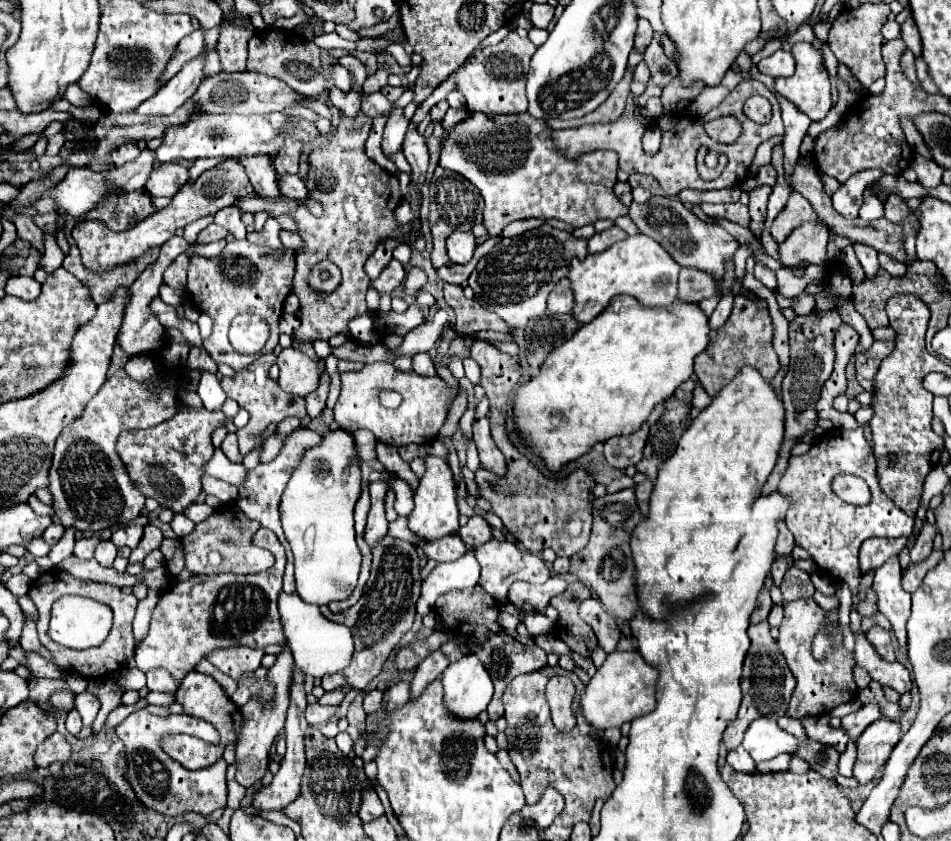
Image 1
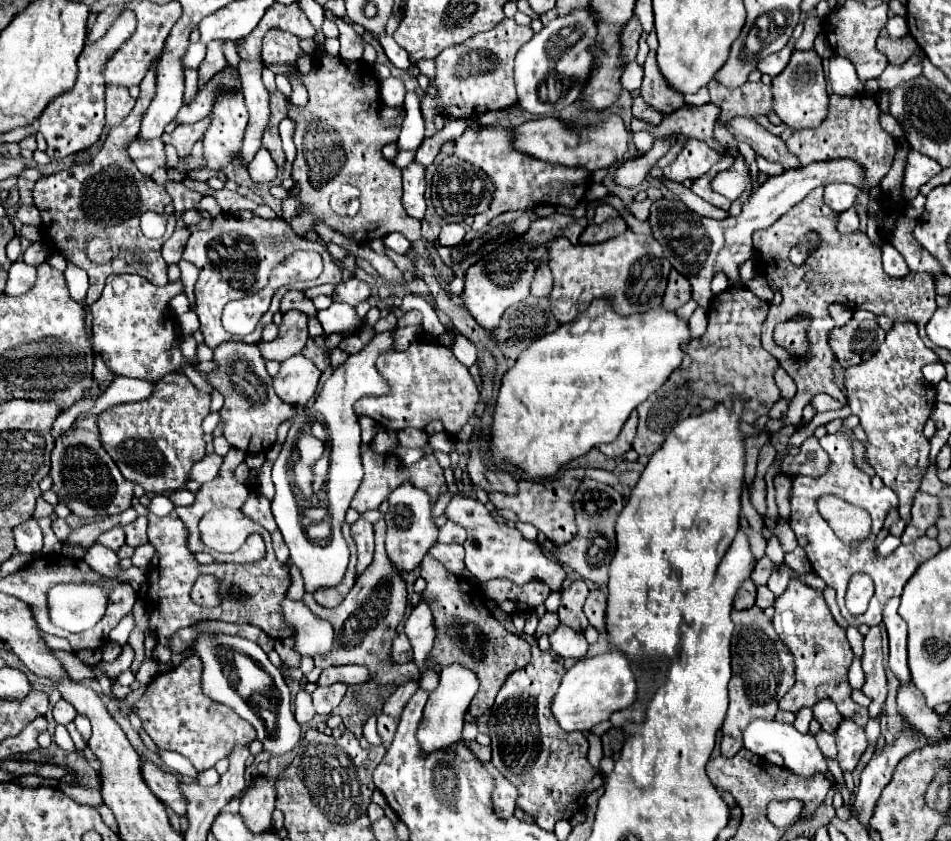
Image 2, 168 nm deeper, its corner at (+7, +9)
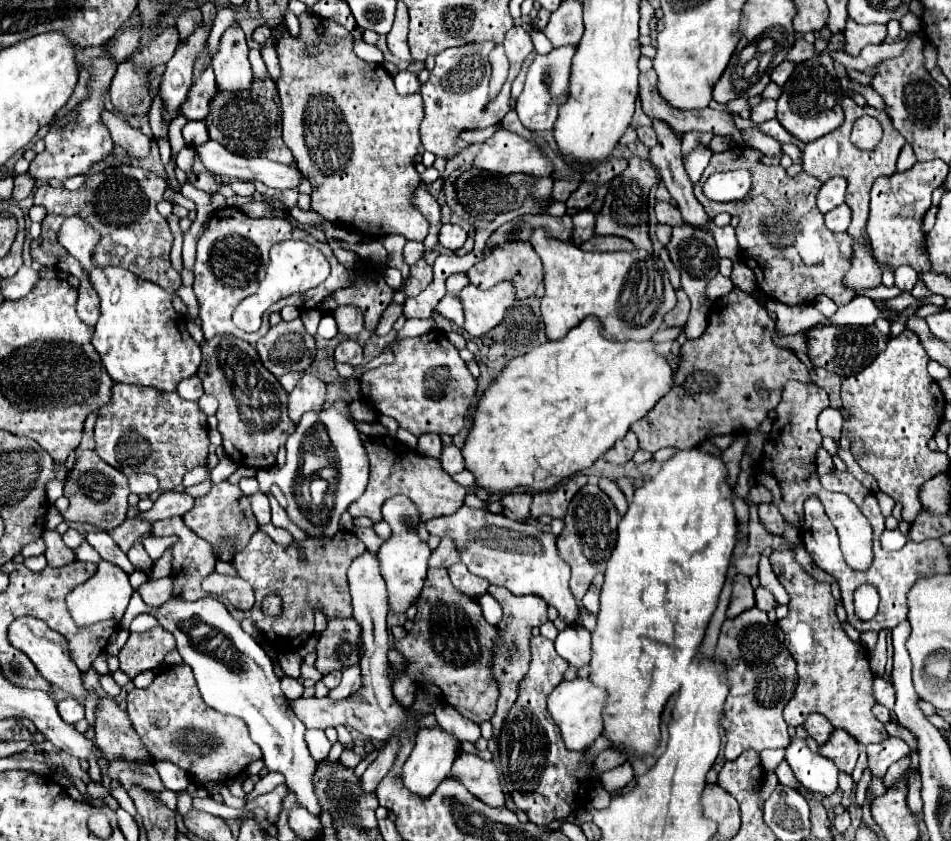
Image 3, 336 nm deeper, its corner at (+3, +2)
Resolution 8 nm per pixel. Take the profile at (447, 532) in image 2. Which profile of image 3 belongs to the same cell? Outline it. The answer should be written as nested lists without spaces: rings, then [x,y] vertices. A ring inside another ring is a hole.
[[[443,538],[441,544],[433,550],[431,554],[431,560],[429,560],[429,566],[443,566],[443,568],[449,568],[451,564],[459,562],[459,550],[455,548],[455,542],[449,540],[449,538]]]

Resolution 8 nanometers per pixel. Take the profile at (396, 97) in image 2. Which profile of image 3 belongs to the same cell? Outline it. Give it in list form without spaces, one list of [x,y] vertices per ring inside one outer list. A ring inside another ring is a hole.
[[[399,72],[399,74],[395,76],[395,88],[397,88],[397,92],[399,92],[401,96],[407,96],[407,94],[419,92],[421,82],[419,82],[419,78],[417,78],[415,74],[411,74],[411,72]]]

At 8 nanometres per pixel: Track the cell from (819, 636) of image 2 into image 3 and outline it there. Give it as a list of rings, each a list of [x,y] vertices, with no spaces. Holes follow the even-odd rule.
[[[777,550],[769,556],[773,572],[789,594],[789,614],[779,620],[779,628],[785,634],[785,646],[797,660],[799,684],[795,696],[785,706],[783,716],[789,726],[805,722],[807,714],[823,714],[835,728],[849,732],[861,744],[873,744],[887,738],[885,726],[873,716],[873,674],[867,662],[867,650],[847,638],[841,622],[835,614],[835,600],[829,584],[815,582],[805,570],[793,560],[791,550]]]

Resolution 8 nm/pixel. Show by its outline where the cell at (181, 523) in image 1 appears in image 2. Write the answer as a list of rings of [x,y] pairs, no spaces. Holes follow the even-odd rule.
[[[155,495],[151,501],[149,501],[149,505],[147,505],[147,509],[151,511],[151,513],[155,513],[155,515],[167,515],[169,511],[173,511],[175,509],[175,505],[165,497],[165,495]]]

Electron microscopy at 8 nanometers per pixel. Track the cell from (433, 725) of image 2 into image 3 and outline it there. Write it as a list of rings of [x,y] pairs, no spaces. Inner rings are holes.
[[[421,728],[417,732],[417,740],[415,740],[415,748],[411,752],[411,756],[407,758],[405,766],[403,766],[403,780],[405,786],[419,796],[429,796],[437,784],[449,774],[455,758],[461,752],[461,742],[459,738],[455,738],[451,732],[443,730],[443,728]]]

